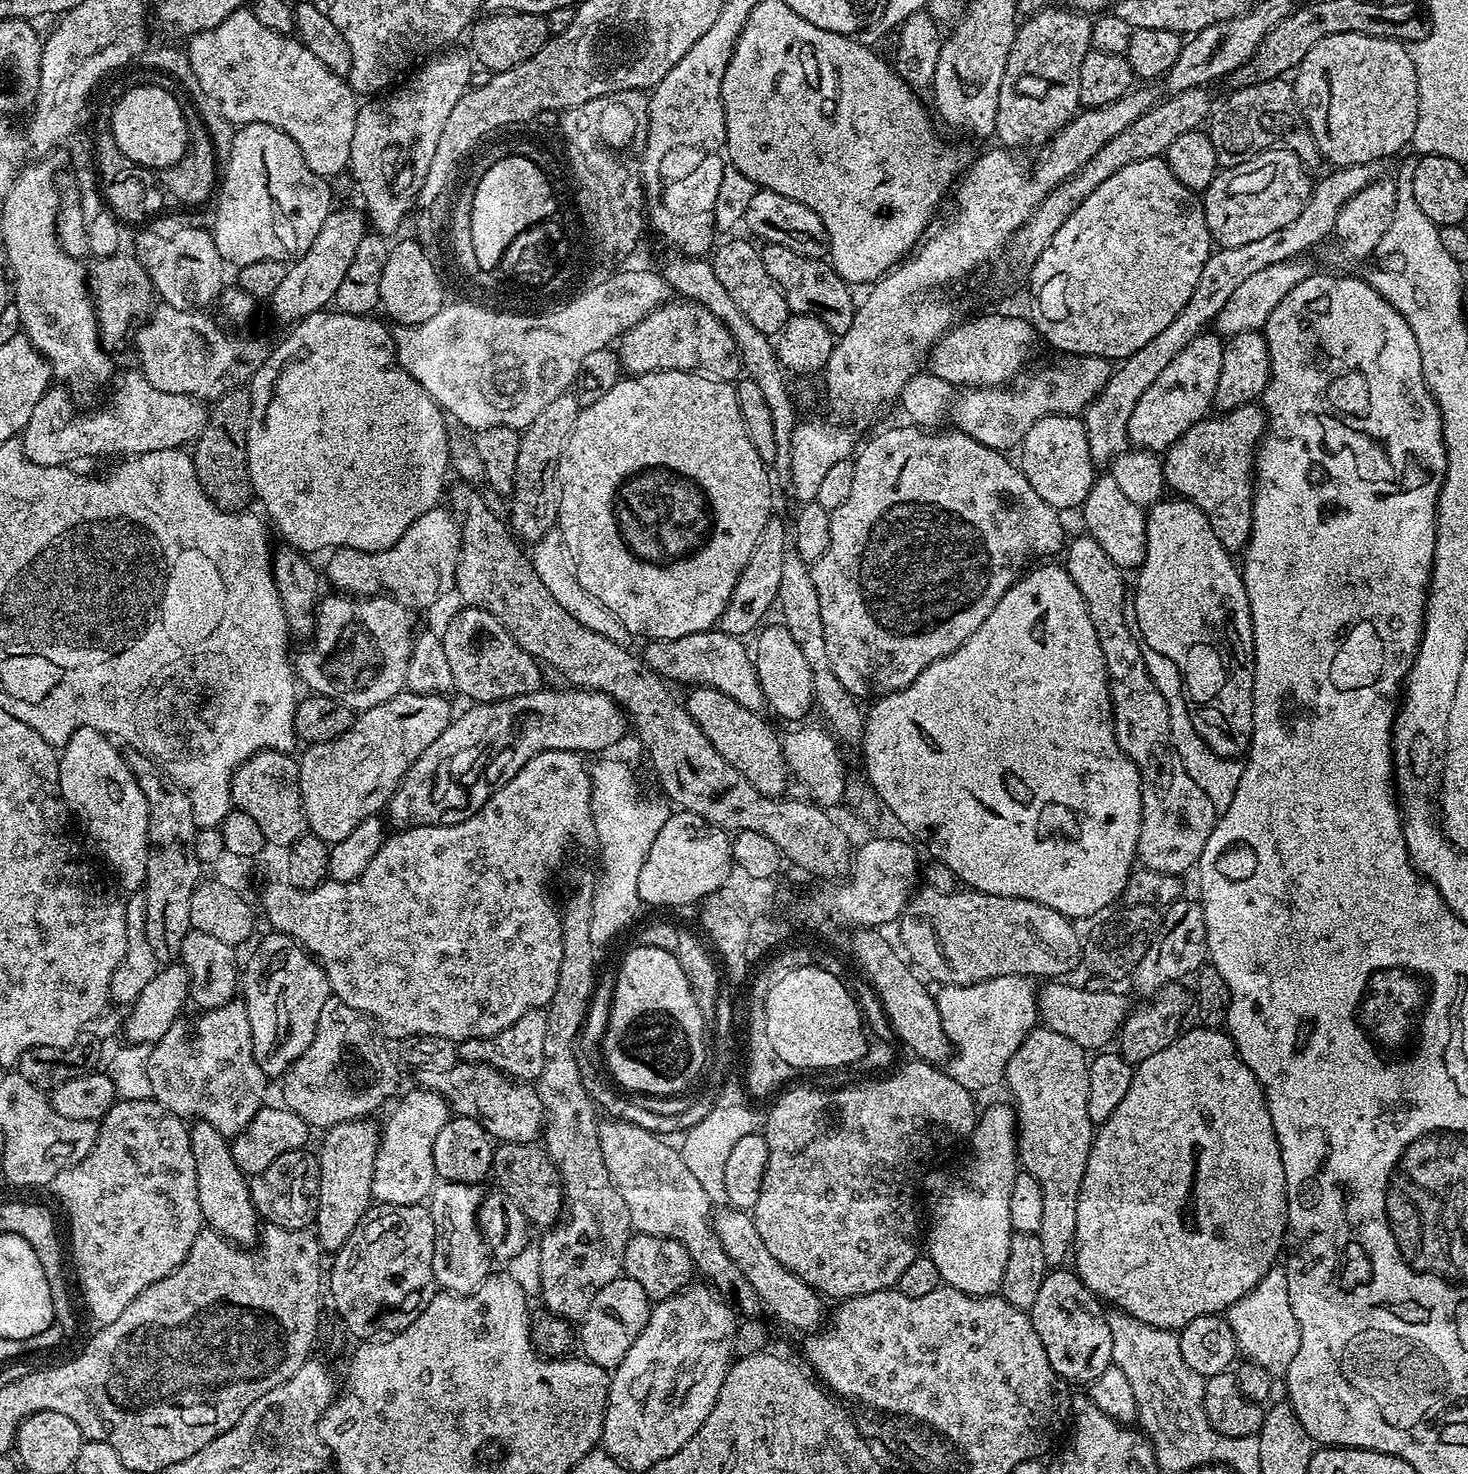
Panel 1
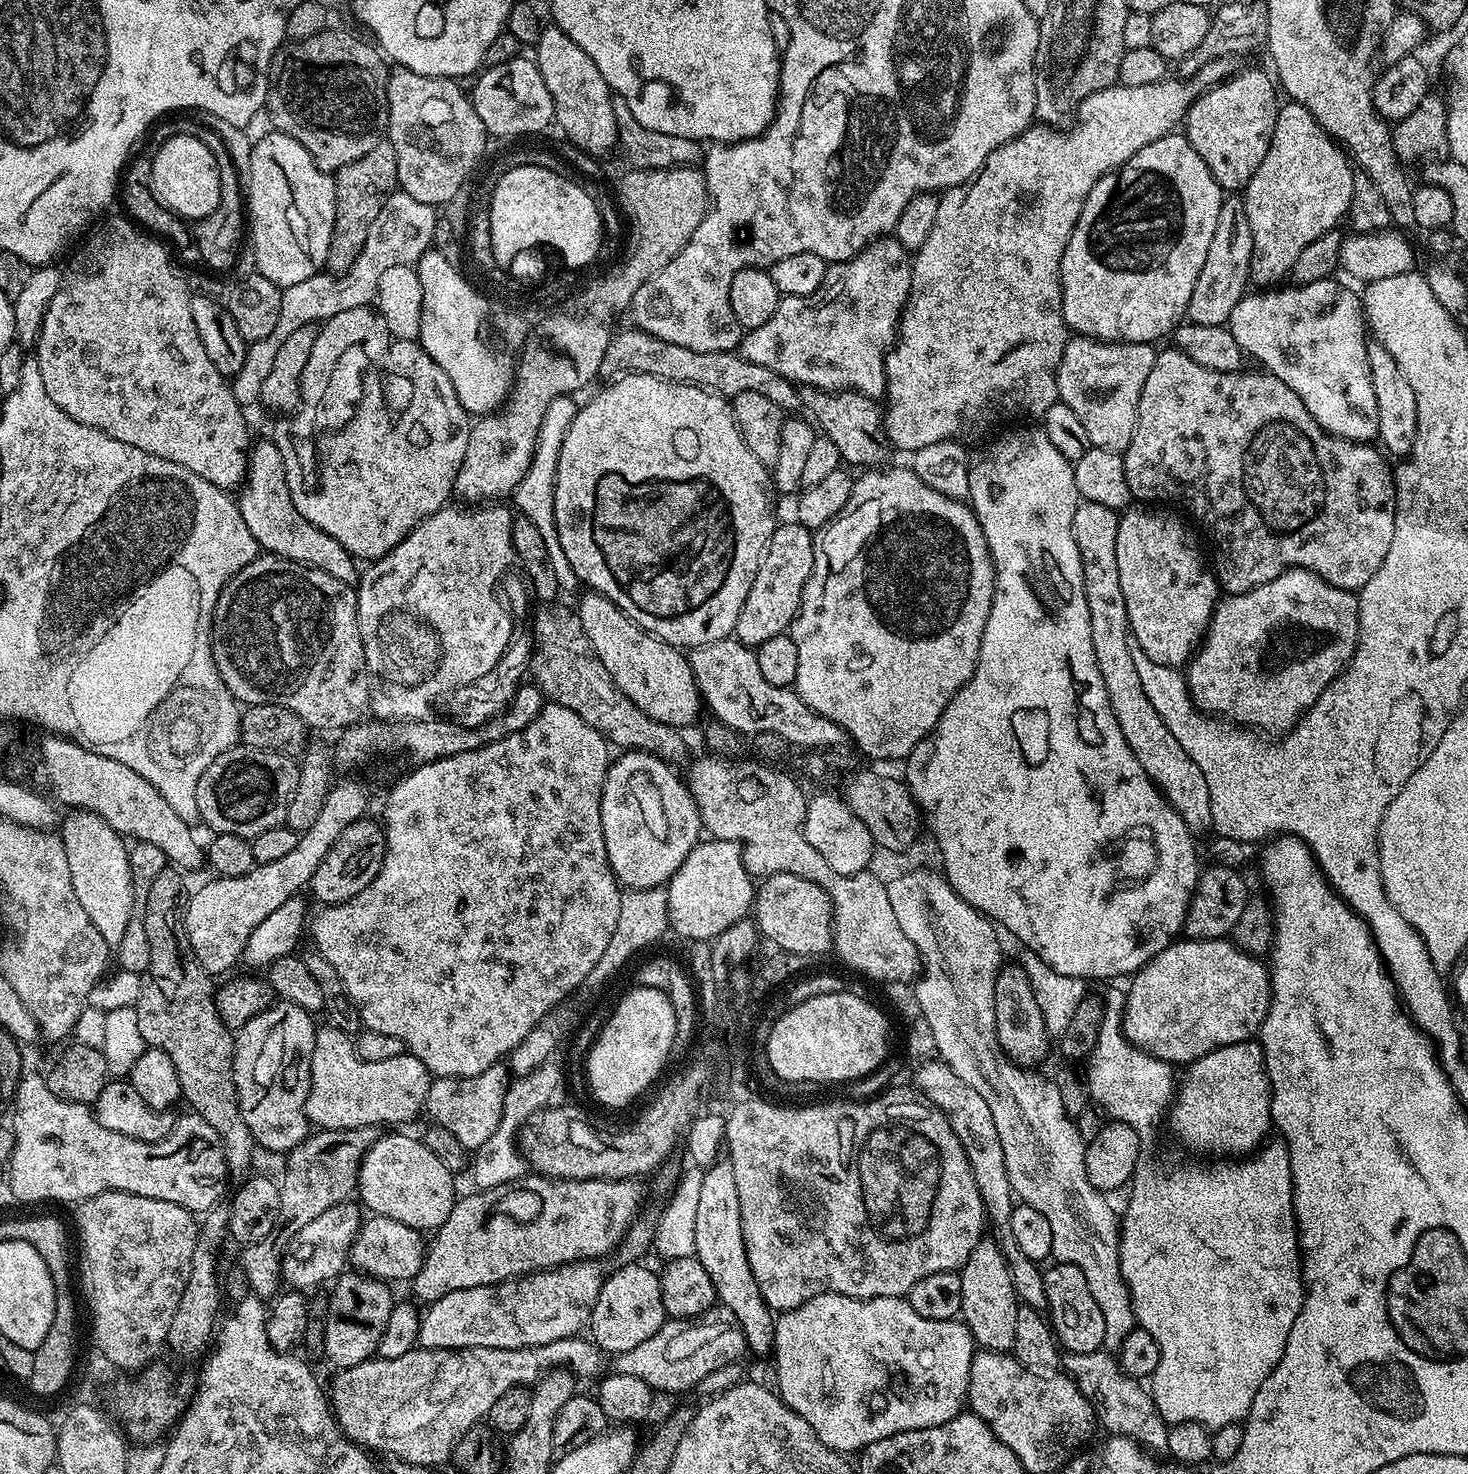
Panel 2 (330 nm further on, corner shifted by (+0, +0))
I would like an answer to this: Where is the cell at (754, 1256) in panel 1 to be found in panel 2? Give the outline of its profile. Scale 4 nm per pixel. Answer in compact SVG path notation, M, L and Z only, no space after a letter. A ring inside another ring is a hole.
M827 1292L775 1317L771 1351L776 1354L775 1387L784 1404L810 1422L827 1448L856 1454L890 1434L942 1426L965 1411L970 1366L978 1345L959 1319L922 1318L905 1297L855 1300Z

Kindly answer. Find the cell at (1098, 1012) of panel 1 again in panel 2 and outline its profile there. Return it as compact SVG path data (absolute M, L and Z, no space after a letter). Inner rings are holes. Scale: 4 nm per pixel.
M1177 938L1173 940L1170 946L1166 946L1166 950L1159 952L1145 968L1135 973L1131 977L1130 983L1132 985L1129 986L1128 992L1126 991L1126 995L1124 996L1124 1014L1122 1017L1124 1037L1128 1039L1133 1047L1140 1048L1141 1051L1148 1053L1149 1056L1164 1060L1173 1066L1179 1066L1179 1064L1181 1066L1187 1066L1193 1060L1210 1054L1210 1050L1253 1039L1259 1033L1262 1022L1270 1010L1270 1002L1272 1001L1272 973L1269 965L1261 957L1244 952L1228 938L1222 940L1189 940L1187 938Z

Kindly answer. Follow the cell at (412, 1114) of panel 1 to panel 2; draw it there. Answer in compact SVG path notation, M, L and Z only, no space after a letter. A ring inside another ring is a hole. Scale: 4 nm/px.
M345 1202L328 1208L303 1226L288 1244L280 1263L281 1281L292 1290L309 1290L322 1282L329 1283L343 1273L351 1255L352 1244L362 1223L361 1207Z

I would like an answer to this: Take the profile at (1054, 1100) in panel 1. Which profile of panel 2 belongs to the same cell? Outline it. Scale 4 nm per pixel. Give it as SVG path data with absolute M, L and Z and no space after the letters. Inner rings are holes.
M1005 963L994 982L994 1022L998 1042L1008 1059L1029 1070L1035 1069L1048 1056L1050 1033L1042 1018L1042 1010L1036 1001L1030 978L1019 963Z

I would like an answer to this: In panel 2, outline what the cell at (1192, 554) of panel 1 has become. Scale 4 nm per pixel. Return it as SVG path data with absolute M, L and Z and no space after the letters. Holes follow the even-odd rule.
M1132 506L1120 516L1118 579L1122 581L1122 598L1126 598L1131 639L1136 640L1142 650L1146 650L1150 662L1158 662L1167 668L1180 668L1192 659L1208 631L1212 611L1218 603L1218 585L1213 569L1206 563L1205 553L1204 556L1200 553L1200 548L1192 541L1187 526L1168 512L1171 511L1161 510L1156 506Z

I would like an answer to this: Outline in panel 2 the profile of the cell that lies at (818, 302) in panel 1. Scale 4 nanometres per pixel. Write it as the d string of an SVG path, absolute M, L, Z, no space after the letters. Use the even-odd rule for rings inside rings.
M804 386L800 388L800 402L805 409L808 407L809 414L807 413L807 415L814 421L815 427L826 438L830 438L830 442L834 442L834 446L838 446L838 454L845 465L861 464L861 469L876 470L889 463L890 445L888 436L882 427L882 408L881 405L876 405L879 403L873 397L864 396L860 392L851 390L847 392L823 392L820 388Z

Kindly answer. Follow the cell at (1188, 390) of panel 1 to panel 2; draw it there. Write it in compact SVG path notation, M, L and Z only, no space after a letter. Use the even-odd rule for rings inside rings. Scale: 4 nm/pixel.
M1284 102L1277 107L1270 150L1266 150L1262 166L1258 166L1258 170L1242 192L1244 213L1250 222L1252 235L1250 280L1253 285L1279 285L1281 283L1279 280L1283 276L1287 277L1292 271L1294 262L1298 262L1298 254L1302 254L1302 250L1306 250L1310 242L1322 238L1322 234L1333 231L1337 227L1336 223L1347 217L1354 190L1353 171L1353 165L1344 149L1328 135L1328 131L1316 121L1314 114L1306 110L1306 106Z

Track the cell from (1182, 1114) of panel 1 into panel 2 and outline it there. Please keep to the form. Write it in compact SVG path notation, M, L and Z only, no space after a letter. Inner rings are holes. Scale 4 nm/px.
M1255 1039L1210 1050L1210 1054L1193 1060L1191 1064L1187 1065L1185 1072L1188 1073L1182 1076L1182 1079L1179 1081L1178 1087L1174 1093L1174 1099L1166 1112L1167 1127L1172 1127L1172 1136L1178 1143L1185 1144L1192 1152L1209 1152L1209 1157L1212 1158L1244 1158L1257 1151L1257 1149L1269 1139L1268 1131L1271 1133L1274 1128L1272 1123L1272 1083L1268 1080L1264 1052Z

